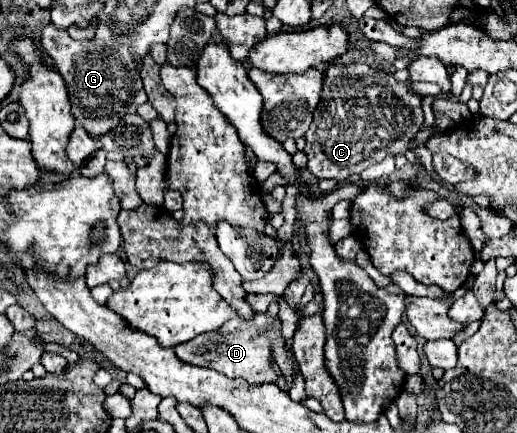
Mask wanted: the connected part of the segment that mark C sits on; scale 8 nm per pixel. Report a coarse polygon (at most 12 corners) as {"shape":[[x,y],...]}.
{"shape":[[330,65],[308,171],[346,181],[424,125],[410,81]]}

